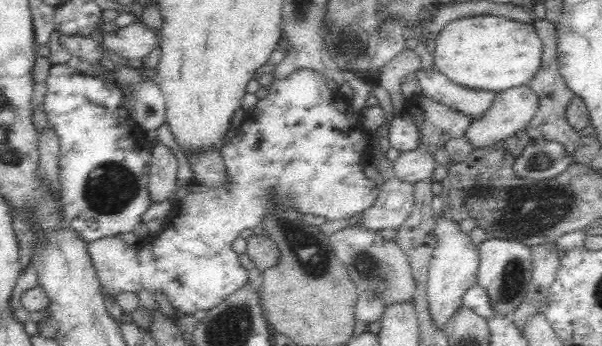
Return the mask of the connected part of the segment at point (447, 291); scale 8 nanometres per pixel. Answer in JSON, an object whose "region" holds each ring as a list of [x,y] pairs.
{"region":[[[443,216],[435,223],[435,248],[432,248],[427,268],[427,299],[432,318],[438,326],[445,326],[457,308],[463,305],[465,292],[478,283],[479,247],[469,237],[470,232],[463,232],[457,221]]]}

